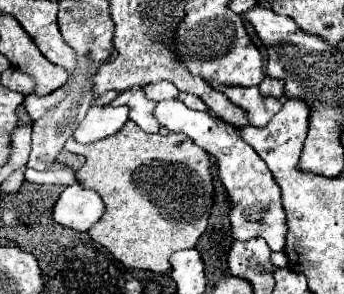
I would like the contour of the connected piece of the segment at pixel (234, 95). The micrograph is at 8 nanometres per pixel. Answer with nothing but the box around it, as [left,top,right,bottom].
[216,85,282,127]

